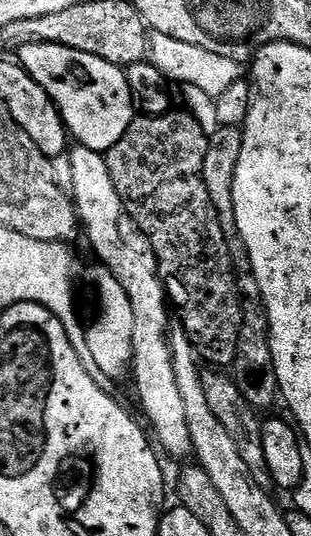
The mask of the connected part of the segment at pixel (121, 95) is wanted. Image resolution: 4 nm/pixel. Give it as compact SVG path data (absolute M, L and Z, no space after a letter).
M23 44L17 52L17 63L47 92L66 126L67 133L73 139L75 136L78 139L75 141L81 147L105 154L109 148L116 146L116 142L120 142L120 138L124 138L128 126L136 118L136 109L130 97L125 71L119 65L104 62L104 58L96 58L96 54L84 54L80 50L72 50L59 44Z

